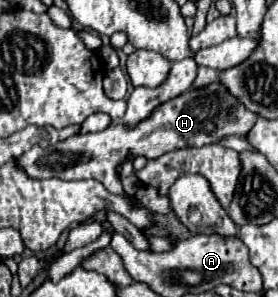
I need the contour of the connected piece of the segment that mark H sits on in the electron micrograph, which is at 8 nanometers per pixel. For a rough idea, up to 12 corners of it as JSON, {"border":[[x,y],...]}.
{"border":[[220,81],[128,127],[112,123],[18,157],[34,179],[96,179],[138,155],[246,137],[256,113]]}

